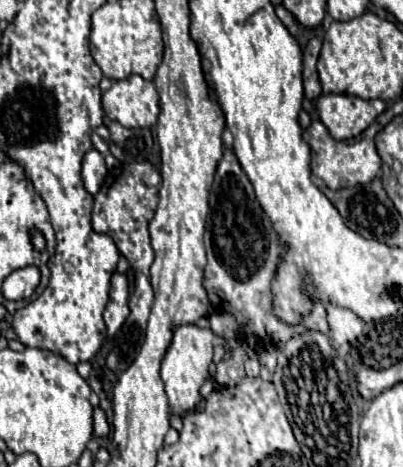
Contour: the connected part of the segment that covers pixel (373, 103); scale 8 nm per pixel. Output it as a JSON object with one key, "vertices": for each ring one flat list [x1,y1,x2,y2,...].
{"vertices":[[321,95,315,103,315,111,321,123,327,127,329,135,335,141,353,139,363,133,377,115,387,109,387,103,381,99,359,99,349,95]]}

